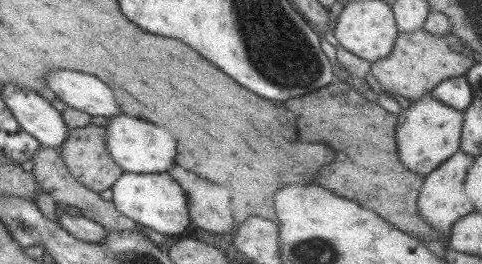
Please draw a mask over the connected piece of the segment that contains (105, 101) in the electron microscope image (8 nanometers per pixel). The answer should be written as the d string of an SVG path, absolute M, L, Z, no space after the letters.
M56 69L45 75L45 86L67 107L83 111L88 115L110 117L118 113L110 89L94 75L80 71Z

